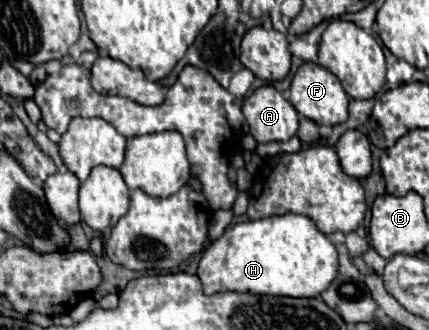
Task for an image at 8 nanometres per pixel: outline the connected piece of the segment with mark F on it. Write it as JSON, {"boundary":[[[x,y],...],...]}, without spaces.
{"boundary":[[[305,62],[301,64],[301,68],[295,72],[293,82],[291,82],[291,90],[289,90],[289,102],[295,106],[295,110],[299,114],[303,114],[305,118],[317,122],[319,126],[335,126],[347,120],[347,104],[349,104],[349,96],[345,94],[343,86],[339,84],[339,78],[335,74],[331,74],[329,70],[325,70],[319,64],[313,62]]]}

